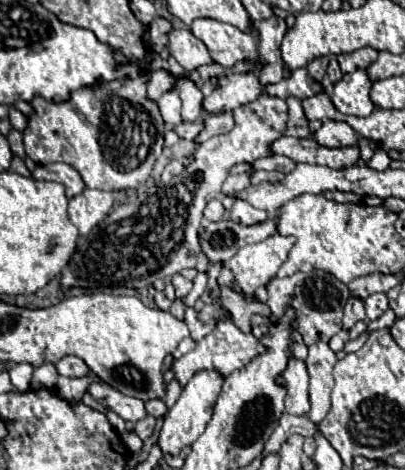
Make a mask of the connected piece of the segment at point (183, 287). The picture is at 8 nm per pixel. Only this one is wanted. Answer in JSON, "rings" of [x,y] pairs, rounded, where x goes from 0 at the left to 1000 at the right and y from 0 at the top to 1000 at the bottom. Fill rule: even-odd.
{"rings":[[[427,585],[422,602],[427,602],[427,611],[432,611],[432,628],[447,632],[447,636],[452,636],[452,632],[472,619],[472,611],[477,611],[477,602],[472,602],[467,594],[447,589],[447,585]]]}

